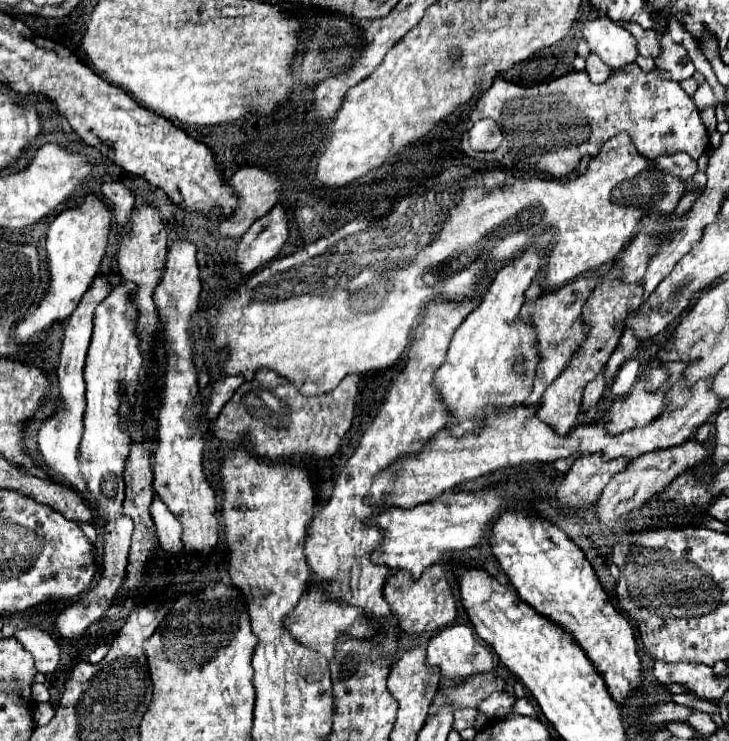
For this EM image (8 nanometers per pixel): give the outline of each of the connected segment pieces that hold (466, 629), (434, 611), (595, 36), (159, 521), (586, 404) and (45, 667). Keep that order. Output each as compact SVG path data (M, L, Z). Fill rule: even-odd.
M451 626L429 642L427 664L437 666L443 678L457 680L489 672L493 656L485 644L477 642L471 626Z
M433 564L425 570L425 574L419 580L413 580L407 572L393 572L383 588L383 598L389 602L391 610L399 616L401 630L407 634L421 634L421 632L435 632L447 624L451 624L457 616L455 598L453 598L453 586L449 584L451 570L445 568L445 564Z
M595 18L585 24L583 36L591 48L591 52L599 54L599 58L613 70L633 64L639 56L637 40L619 24L609 18Z
M155 498L151 504L151 516L155 520L155 528L157 528L157 542L159 548L169 552L169 554L181 554L183 550L183 542L181 542L181 524L179 520L167 510L167 506Z
M599 372L599 376L583 390L583 404L581 404L581 412L587 412L591 406L597 406L597 402L603 398L607 390L607 380L605 380L605 372Z
M39 628L17 630L15 638L33 654L35 668L41 674L53 674L59 664L59 644Z

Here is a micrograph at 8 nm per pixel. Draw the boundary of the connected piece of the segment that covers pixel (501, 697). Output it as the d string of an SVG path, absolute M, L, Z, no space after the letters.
M495 692L495 694L491 694L487 700L481 702L479 712L483 712L483 714L485 714L487 718L491 718L491 720L505 718L505 716L509 716L509 712L511 712L515 700L517 700L517 698L511 696L511 694L507 694L507 692Z

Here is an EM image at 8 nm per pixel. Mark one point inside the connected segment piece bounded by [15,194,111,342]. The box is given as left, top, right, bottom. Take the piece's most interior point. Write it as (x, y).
(77, 239)

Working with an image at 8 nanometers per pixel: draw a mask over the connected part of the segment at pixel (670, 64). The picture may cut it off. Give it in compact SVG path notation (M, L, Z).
M669 32L667 34L657 34L659 42L661 42L661 56L657 58L657 70L661 72L663 78L667 80L675 80L675 82L683 82L687 78L693 76L695 68L693 62L687 54L687 50L675 42L671 42Z

